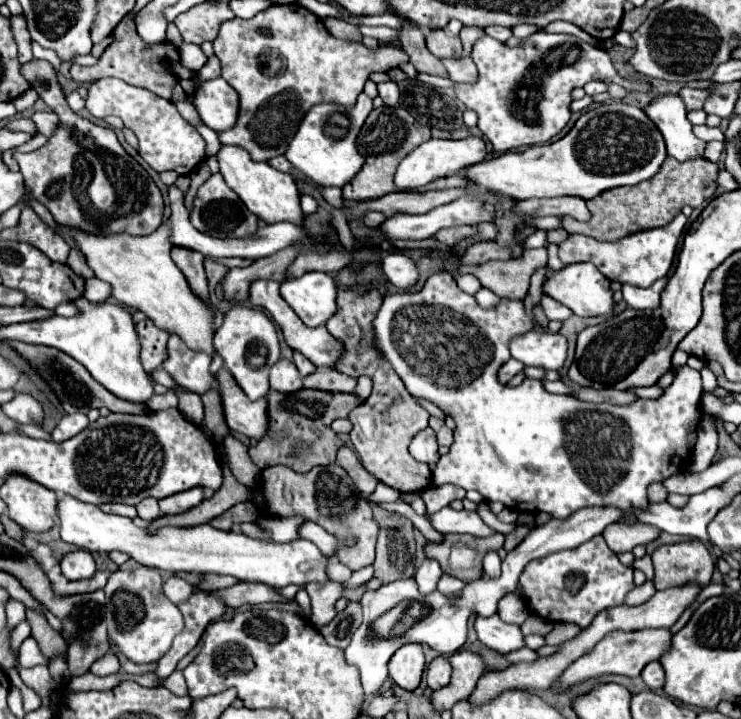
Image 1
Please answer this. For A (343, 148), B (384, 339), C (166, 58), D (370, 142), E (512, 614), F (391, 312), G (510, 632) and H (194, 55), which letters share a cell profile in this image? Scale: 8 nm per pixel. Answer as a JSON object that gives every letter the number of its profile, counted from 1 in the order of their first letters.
{"A":1,"B":2,"C":3,"D":4,"E":5,"F":2,"G":6,"H":7}

